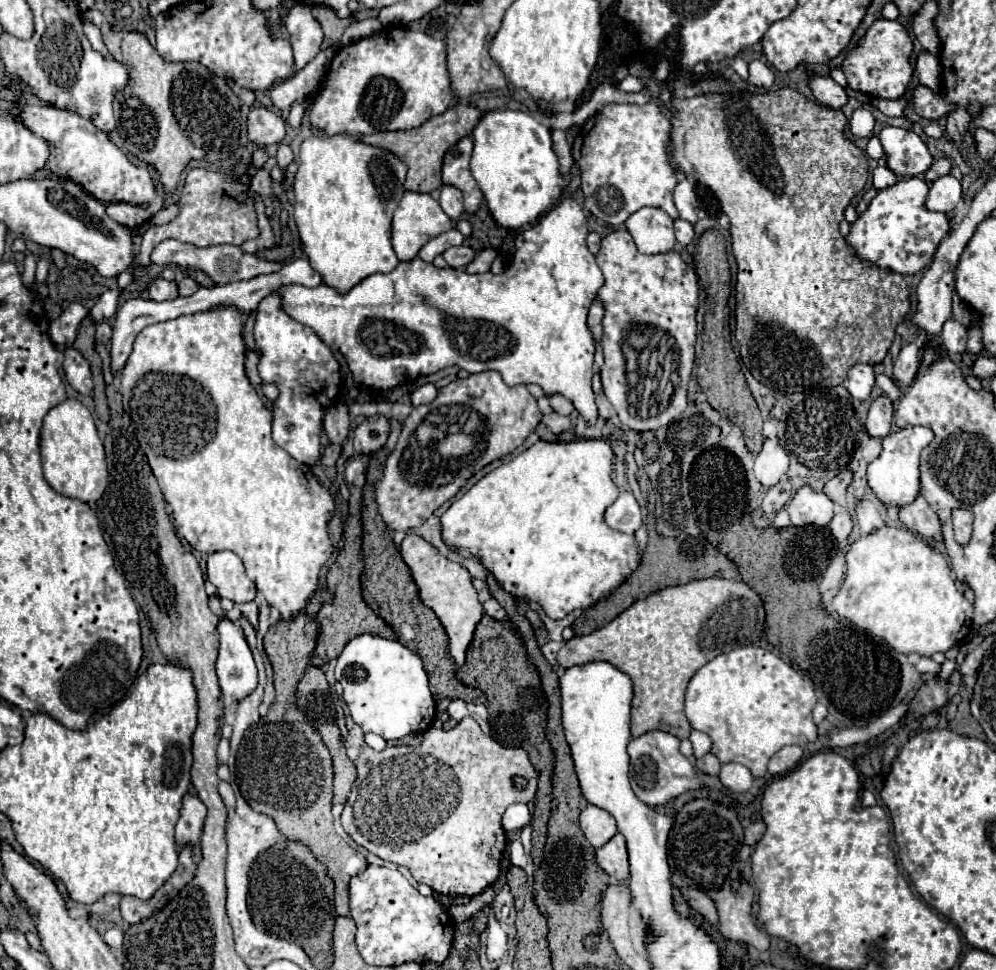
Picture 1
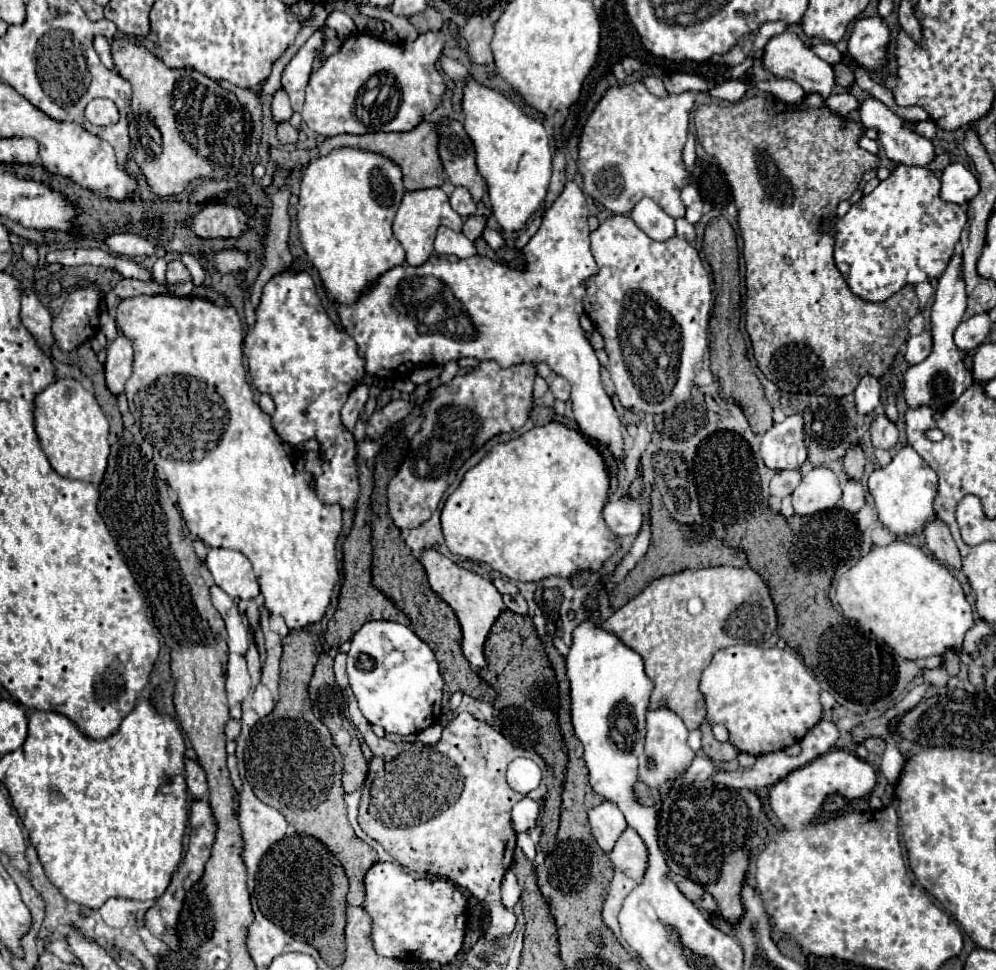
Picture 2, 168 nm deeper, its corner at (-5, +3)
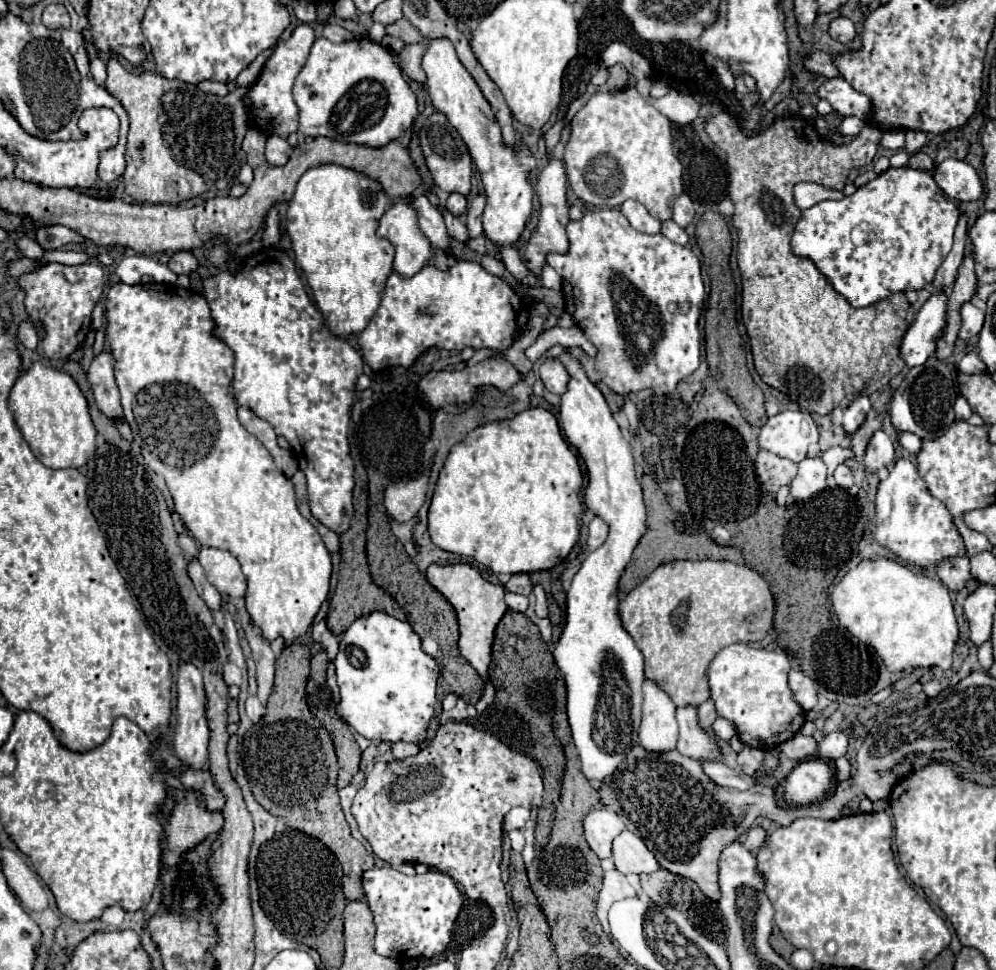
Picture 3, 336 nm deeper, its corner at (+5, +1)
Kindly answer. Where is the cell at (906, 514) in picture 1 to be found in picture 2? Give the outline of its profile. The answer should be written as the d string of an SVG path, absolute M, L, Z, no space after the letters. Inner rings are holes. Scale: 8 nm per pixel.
M935 519L931 525L927 525L927 529L923 531L923 537L927 541L927 549L935 555L937 561L941 561L947 567L961 569L959 549L955 545L947 525L943 525L941 519Z

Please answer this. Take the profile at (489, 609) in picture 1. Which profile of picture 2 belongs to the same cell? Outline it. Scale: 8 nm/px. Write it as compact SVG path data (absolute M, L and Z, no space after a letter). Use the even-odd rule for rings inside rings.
M521 593L505 595L505 597L503 597L503 601L505 601L507 609L511 609L511 611L515 611L515 613L519 613L519 615L525 615L525 613L527 613L527 609L529 609L529 605L527 605L527 601L525 601L525 597L523 597Z

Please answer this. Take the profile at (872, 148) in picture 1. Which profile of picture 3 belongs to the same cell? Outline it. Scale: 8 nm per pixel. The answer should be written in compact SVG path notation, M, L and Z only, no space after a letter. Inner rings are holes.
M847 117L847 119L843 119L841 121L841 125L839 125L839 131L845 135L845 137L857 137L859 133L861 133L861 129L863 129L863 121L861 119L857 119L857 117Z

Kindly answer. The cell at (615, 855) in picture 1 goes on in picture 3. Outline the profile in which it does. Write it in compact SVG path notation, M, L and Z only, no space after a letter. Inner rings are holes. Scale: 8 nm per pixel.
M623 831L613 839L613 855L611 855L615 869L623 875L627 873L653 873L659 869L653 853L647 845L633 835L631 831Z

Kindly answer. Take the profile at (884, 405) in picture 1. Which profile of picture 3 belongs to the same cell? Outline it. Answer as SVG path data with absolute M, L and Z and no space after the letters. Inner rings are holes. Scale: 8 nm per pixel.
M875 431L873 439L869 439L869 447L863 457L865 471L877 471L881 467L889 467L893 461L895 461L893 441L883 431Z

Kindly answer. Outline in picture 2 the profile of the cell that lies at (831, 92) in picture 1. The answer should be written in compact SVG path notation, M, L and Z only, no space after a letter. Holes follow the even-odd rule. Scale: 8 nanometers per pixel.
M783 31L781 35L773 35L765 47L763 47L763 69L773 73L775 77L787 77L797 81L805 93L819 93L823 99L827 99L833 91L835 85L835 73L827 61L817 57L803 41L799 35L791 31Z

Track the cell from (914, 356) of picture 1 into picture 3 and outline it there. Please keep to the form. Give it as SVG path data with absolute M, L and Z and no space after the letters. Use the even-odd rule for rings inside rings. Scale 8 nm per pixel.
M933 293L929 301L917 313L913 325L907 329L901 341L901 357L909 367L921 365L935 353L937 337L945 325L947 295Z

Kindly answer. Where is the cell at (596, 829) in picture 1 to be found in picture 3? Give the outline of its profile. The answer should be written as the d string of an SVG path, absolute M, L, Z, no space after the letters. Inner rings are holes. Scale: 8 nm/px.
M597 809L591 811L585 821L585 839L593 853L599 859L611 857L611 841L625 829L625 823L615 811L609 809Z

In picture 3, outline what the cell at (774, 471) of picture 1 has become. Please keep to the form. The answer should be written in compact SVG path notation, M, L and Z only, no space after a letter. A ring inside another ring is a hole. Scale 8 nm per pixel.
M783 411L769 417L759 433L759 447L781 455L793 463L801 463L807 457L809 445L817 443L817 425L809 413L803 411Z

